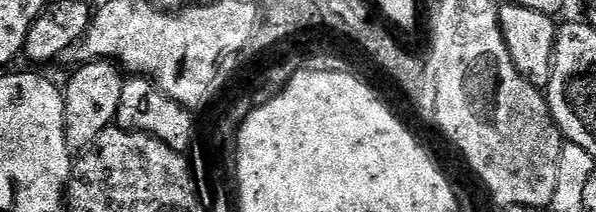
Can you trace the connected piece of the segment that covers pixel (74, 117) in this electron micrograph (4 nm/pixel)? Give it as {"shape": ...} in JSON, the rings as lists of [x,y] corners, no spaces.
{"shape":[[[87,61],[70,78],[64,86],[64,133],[69,149],[83,151],[92,144],[102,129],[115,121],[118,101],[124,85],[123,73],[111,61]]]}

